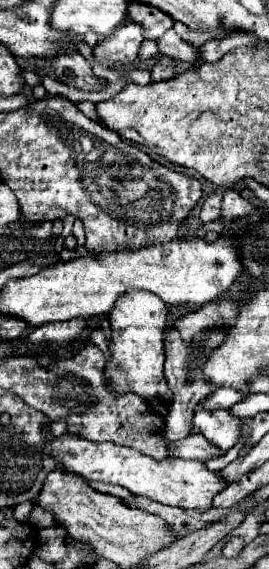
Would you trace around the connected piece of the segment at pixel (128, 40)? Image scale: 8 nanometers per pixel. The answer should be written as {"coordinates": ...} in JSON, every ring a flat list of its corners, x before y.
{"coordinates":[[125,23,111,37,103,37,93,47,93,59,103,65,115,65,115,63,131,63,137,59,139,45,143,41,143,29,137,23]]}

